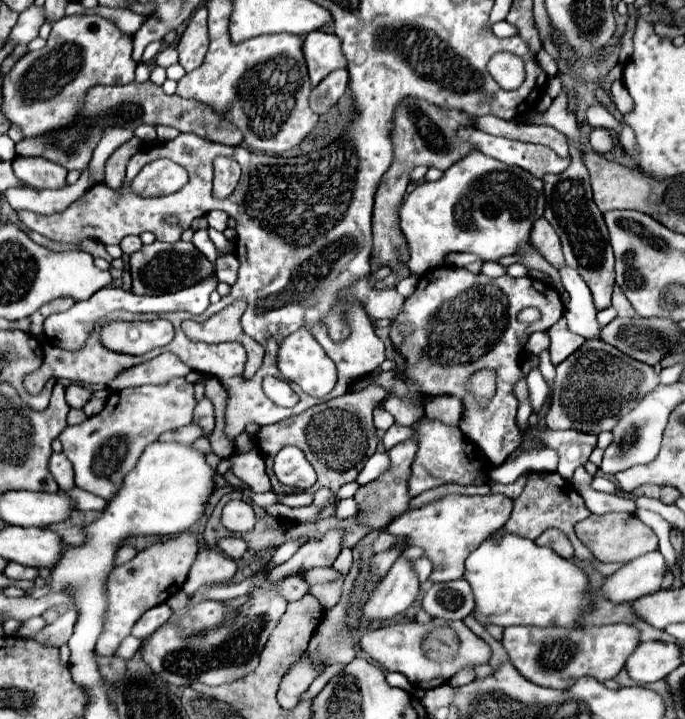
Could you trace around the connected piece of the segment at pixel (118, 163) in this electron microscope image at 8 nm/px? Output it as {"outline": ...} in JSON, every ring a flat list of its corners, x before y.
{"outline":[[134,136,116,149,116,151,114,151,114,153,108,158,104,169,104,183,108,187,114,190,122,187,126,166,132,155,141,149,141,145,141,140]]}

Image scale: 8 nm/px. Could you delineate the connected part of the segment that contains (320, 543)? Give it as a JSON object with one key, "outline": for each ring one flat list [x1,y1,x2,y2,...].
{"outline":[[332,529,332,531,324,533,320,539,308,541,306,545,302,545,292,559,288,559,284,565,278,565,272,571,268,571,268,577,272,581,278,581,278,579,284,579,302,569,332,567,332,563,336,561,338,553,342,549,342,541,344,541,344,531]]}

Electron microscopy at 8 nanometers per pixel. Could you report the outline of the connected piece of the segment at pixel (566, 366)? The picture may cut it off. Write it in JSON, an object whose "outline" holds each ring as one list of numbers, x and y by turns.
{"outline":[[586,341,556,367,556,381,552,385,552,403,546,415,548,429,574,429,598,435,610,431,618,417,634,409,638,399,660,383,654,367,640,363,604,341]]}

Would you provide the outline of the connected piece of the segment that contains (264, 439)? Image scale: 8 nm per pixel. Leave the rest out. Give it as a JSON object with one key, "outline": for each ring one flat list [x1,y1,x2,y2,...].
{"outline":[[368,385,366,389,358,393,346,393,342,397,324,401,320,405,314,405,314,409,308,409,300,415,294,415,292,419,284,419,280,423,264,425,260,427,258,437,258,451,262,453,266,465,267,474,270,477,272,491,278,494,275,488,281,488,281,483,273,472,274,458,284,445,296,445,306,455,308,463,318,473,318,481,308,491,314,494,320,487,330,487,334,493,340,489,340,485,350,483,358,477,370,455,376,451,378,437,372,423,374,409,388,397,388,391,380,385]]}

